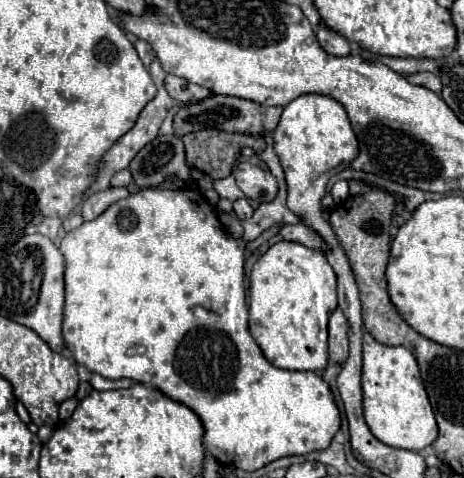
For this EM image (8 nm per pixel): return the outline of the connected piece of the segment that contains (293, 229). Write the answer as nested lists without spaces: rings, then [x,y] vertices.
[[[304,223],[282,225],[280,235],[282,235],[284,241],[296,241],[296,243],[302,243],[302,245],[306,245],[310,249],[322,249],[324,247],[324,241],[310,227],[306,227]]]

